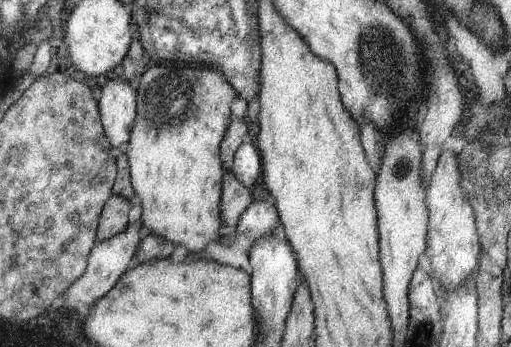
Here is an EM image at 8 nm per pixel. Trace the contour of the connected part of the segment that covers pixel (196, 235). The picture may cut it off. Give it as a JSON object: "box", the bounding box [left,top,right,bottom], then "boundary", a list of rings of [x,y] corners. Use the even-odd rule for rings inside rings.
{"box":[125,64,238,263],"boundary":[[[159,64],[146,67],[140,76],[138,118],[125,149],[132,185],[141,198],[143,212],[140,219],[144,227],[152,230],[140,243],[139,263],[167,258],[177,245],[186,246],[189,254],[196,253],[223,236],[221,198],[225,167],[222,165],[221,144],[230,128],[233,118],[231,104],[237,96],[238,92],[226,75],[211,67],[177,66],[171,78],[169,66]]]}

